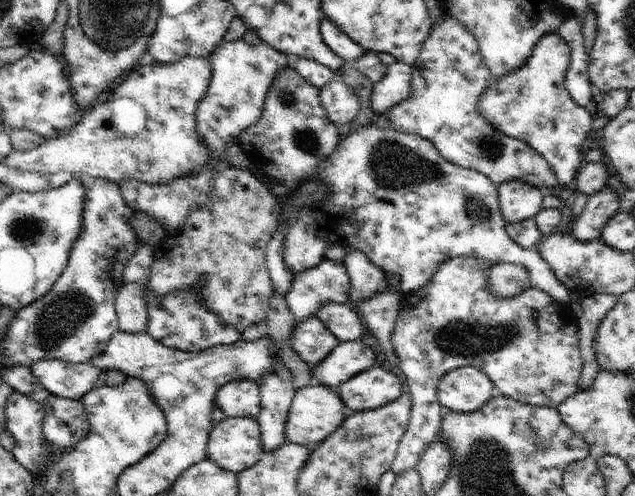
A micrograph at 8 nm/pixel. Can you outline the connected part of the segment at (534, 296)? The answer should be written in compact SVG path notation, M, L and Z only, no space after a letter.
M454 257L453 259L447 260L438 269L434 278L426 284L425 287L419 288L416 292L411 292L406 296L401 302L401 311L398 313L393 331L391 336L391 343L393 344L393 349L395 355L399 360L399 367L402 372L406 375L406 382L409 383L410 394L412 395L412 406L411 415L409 420L409 425L407 426L406 432L401 438L397 455L395 456L393 465L391 466L392 472L398 476L404 474L410 469L415 469L416 465L422 455L426 452L426 449L437 439L437 435L441 430L440 417L440 406L437 397L437 386L441 383L442 378L446 376L450 371L460 367L476 367L481 370L486 376L490 377L493 382L493 386L499 388L501 395L504 397L510 397L511 399L520 401L521 403L526 403L529 405L536 405L539 407L548 407L551 409L556 409L565 400L568 400L570 396L576 394L579 391L579 380L583 369L583 360L581 357L581 348L579 343L579 319L576 313L568 305L563 305L555 300L552 300L548 294L542 292L541 290L534 289L532 286L528 287L523 293L513 297L507 297L506 299L499 299L498 297L493 297L487 288L487 274L492 268L489 262L482 262L480 259L475 259L474 257Z

